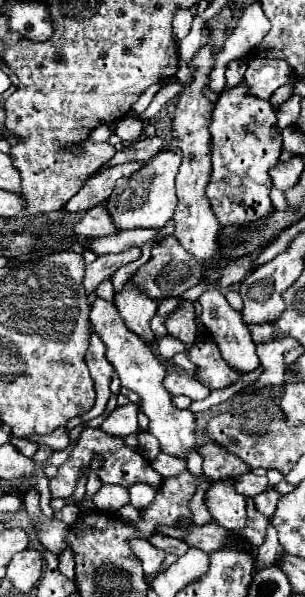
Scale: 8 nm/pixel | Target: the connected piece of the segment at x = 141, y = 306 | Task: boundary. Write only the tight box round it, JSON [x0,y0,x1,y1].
[114,282,158,344]

